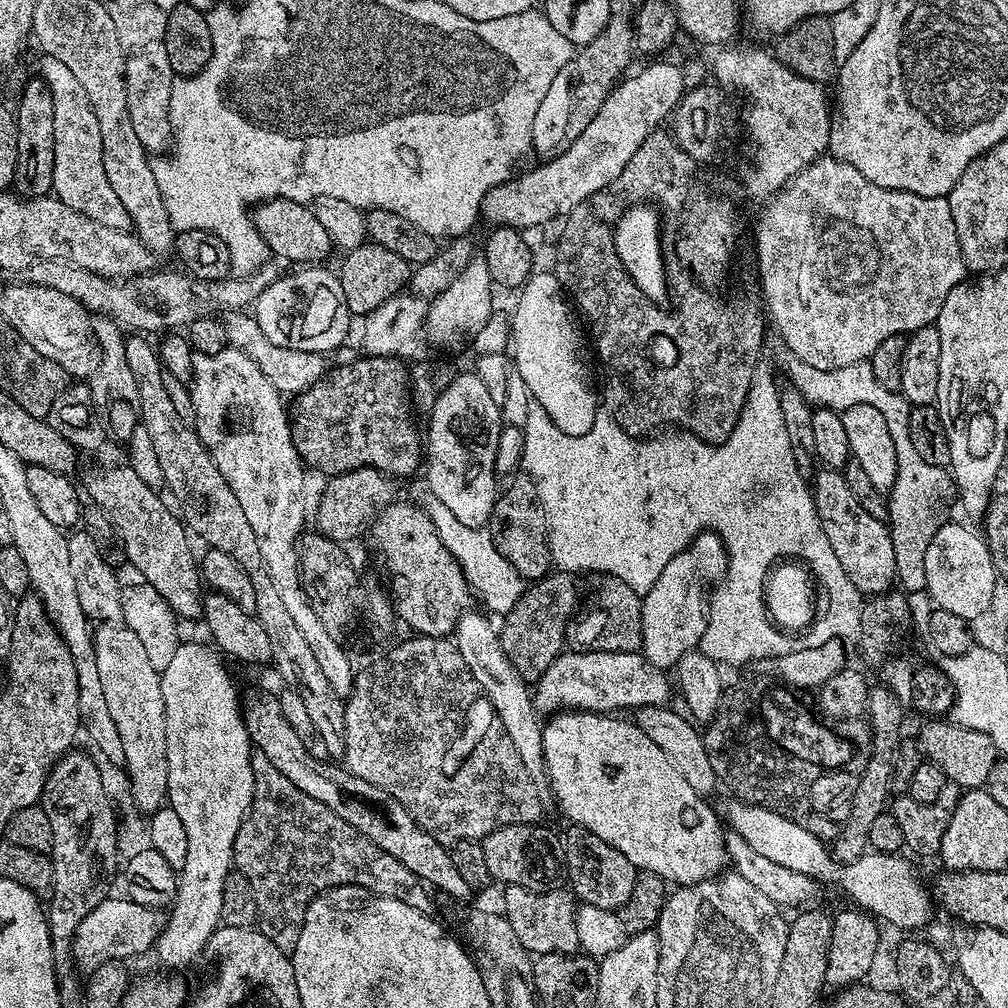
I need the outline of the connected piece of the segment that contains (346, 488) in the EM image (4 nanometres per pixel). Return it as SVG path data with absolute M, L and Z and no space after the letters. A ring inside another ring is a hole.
M359 468L353 472L343 472L341 476L327 481L324 493L316 504L315 531L338 544L347 545L360 531L367 529L372 521L390 503L397 499L397 481L377 468Z

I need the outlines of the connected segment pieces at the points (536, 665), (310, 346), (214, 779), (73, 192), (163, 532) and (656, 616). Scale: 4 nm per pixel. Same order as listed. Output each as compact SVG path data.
M549 572L543 580L525 587L522 598L518 598L518 602L503 617L504 625L500 624L498 628L502 649L524 681L539 680L550 662L565 651L568 625L577 615L576 603L582 600L582 592L580 596L576 589L576 580L577 577L571 572Z
M304 266L281 275L257 298L254 315L262 334L274 342L274 346L286 346L286 350L306 350L332 354L332 351L348 336L350 313L342 294L339 275L327 272L324 266Z
M181 642L178 650L174 650L172 661L166 666L166 670L160 674L160 685L162 686L162 706L166 706L166 782L168 783L167 803L174 810L174 814L178 814L178 818L182 821L182 827L186 829L186 866L182 866L178 870L178 883L176 886L176 899L170 905L170 911L166 916L166 923L160 932L160 936L156 939L154 945L154 953L160 959L161 969L164 970L180 970L186 964L190 963L200 951L208 948L208 940L213 932L221 927L222 921L222 886L226 886L226 878L234 870L232 855L234 854L234 838L238 838L238 830L242 826L245 816L248 815L248 808L252 804L252 795L254 794L254 770L252 769L252 753L254 751L252 740L248 736L246 730L246 722L244 721L244 713L242 711L242 692L236 689L236 684L232 681L230 673L224 669L226 663L225 657L221 655L215 647L207 648L204 644L188 644Z
M44 56L41 61L39 75L47 82L54 98L54 196L86 218L105 226L127 229L130 221L126 206L122 206L118 194L114 194L114 186L110 186L110 178L106 178L102 134L90 98L76 87L74 74L70 74L62 62L52 56Z
M129 466L123 468L92 468L88 472L88 496L95 507L102 509L110 518L112 527L116 530L119 543L124 549L127 563L133 564L141 572L143 583L154 586L158 594L172 607L177 617L199 621L203 617L202 572L198 567L198 556L192 553L188 545L190 532L183 519L176 516L160 501L161 493L150 488L146 482L138 478Z
M711 530L699 532L688 547L683 548L674 558L670 558L670 562L666 562L666 570L662 570L662 574L658 574L658 582L654 582L654 586L650 586L650 590L643 593L640 606L642 610L642 638L644 639L642 654L655 668L675 669L676 663L687 652L693 651L699 645L702 634L708 628L709 597L706 592L704 596L704 583L707 580L714 579L713 581L715 581L717 578L723 578L727 569L728 551L724 549L724 541Z

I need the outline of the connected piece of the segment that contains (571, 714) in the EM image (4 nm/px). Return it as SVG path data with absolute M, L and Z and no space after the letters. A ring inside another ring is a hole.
M565 710L543 725L545 770L550 792L556 795L561 810L572 819L569 821L573 825L598 834L602 842L626 854L637 870L652 872L669 885L697 884L721 875L730 864L721 817L720 820L716 817L708 800L686 782L657 743L652 742L631 719L620 718L616 714Z

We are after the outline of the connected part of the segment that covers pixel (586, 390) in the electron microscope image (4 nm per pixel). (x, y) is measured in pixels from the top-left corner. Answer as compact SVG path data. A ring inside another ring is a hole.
M552 270L533 271L517 296L520 297L516 300L516 309L512 316L510 314L514 372L525 380L529 396L546 410L558 430L567 436L586 434L598 418L598 392L594 387L593 369L592 372L588 369L590 356L586 351L586 336L574 315L573 305Z

